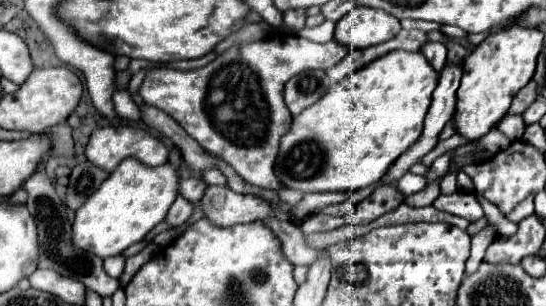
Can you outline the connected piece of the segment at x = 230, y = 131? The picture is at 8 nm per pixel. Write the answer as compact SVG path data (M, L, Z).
M279 34L253 44L235 46L223 52L221 56L217 56L207 66L197 70L183 72L183 70L155 68L145 76L139 88L139 96L143 98L145 104L161 108L165 114L173 116L173 120L177 120L177 124L181 124L181 128L185 128L185 132L189 132L189 136L193 136L193 140L197 140L205 152L223 158L249 184L255 184L259 188L269 188L269 190L283 190L285 186L275 178L275 172L273 172L273 160L277 156L279 140L291 128L291 120L293 120L291 112L283 102L283 86L291 76L303 70L311 70L311 68L327 70L335 66L349 52L351 48L337 44L337 40L317 44L313 40L305 40L295 34Z

